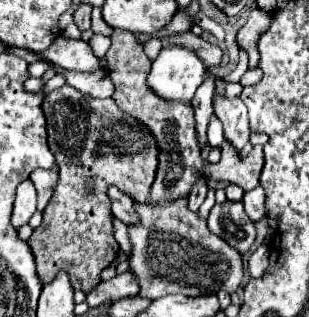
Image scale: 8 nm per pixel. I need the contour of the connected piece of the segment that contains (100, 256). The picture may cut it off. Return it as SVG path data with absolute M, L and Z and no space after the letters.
M70 85L50 91L44 99L42 109L48 121L48 145L60 167L60 179L50 203L42 213L42 223L38 229L34 229L28 245L36 257L38 277L40 281L44 281L44 285L54 281L58 271L66 271L74 289L90 293L100 283L102 269L106 269L120 251L114 239L108 187L116 185L134 203L146 203L158 169L158 145L154 143L150 129L142 127L142 123L138 123L132 115L120 111L114 99L94 99L90 95L82 95Z

